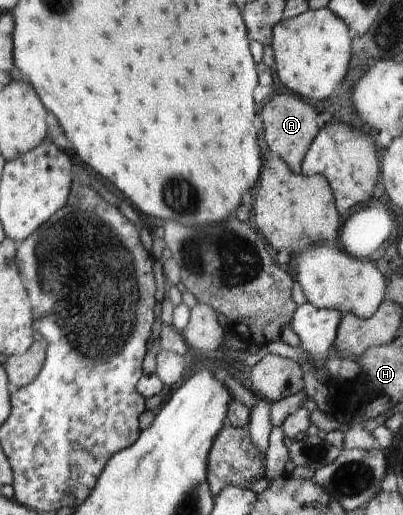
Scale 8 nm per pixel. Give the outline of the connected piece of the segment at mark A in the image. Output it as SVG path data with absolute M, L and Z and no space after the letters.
M276 94L270 96L270 101L262 108L262 120L264 127L264 140L266 140L272 155L286 161L292 172L302 172L302 160L312 144L312 140L318 136L320 128L316 120L320 117L314 107L292 94Z

